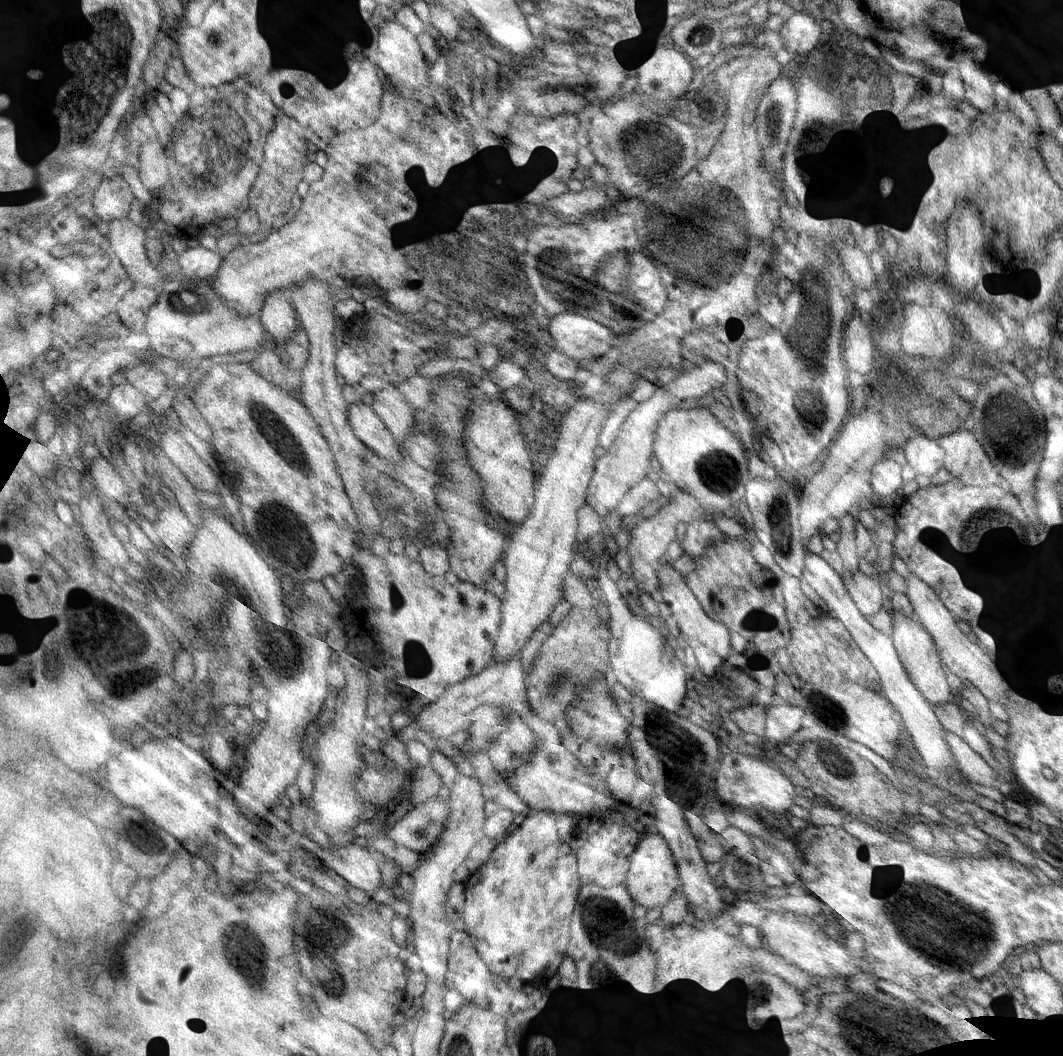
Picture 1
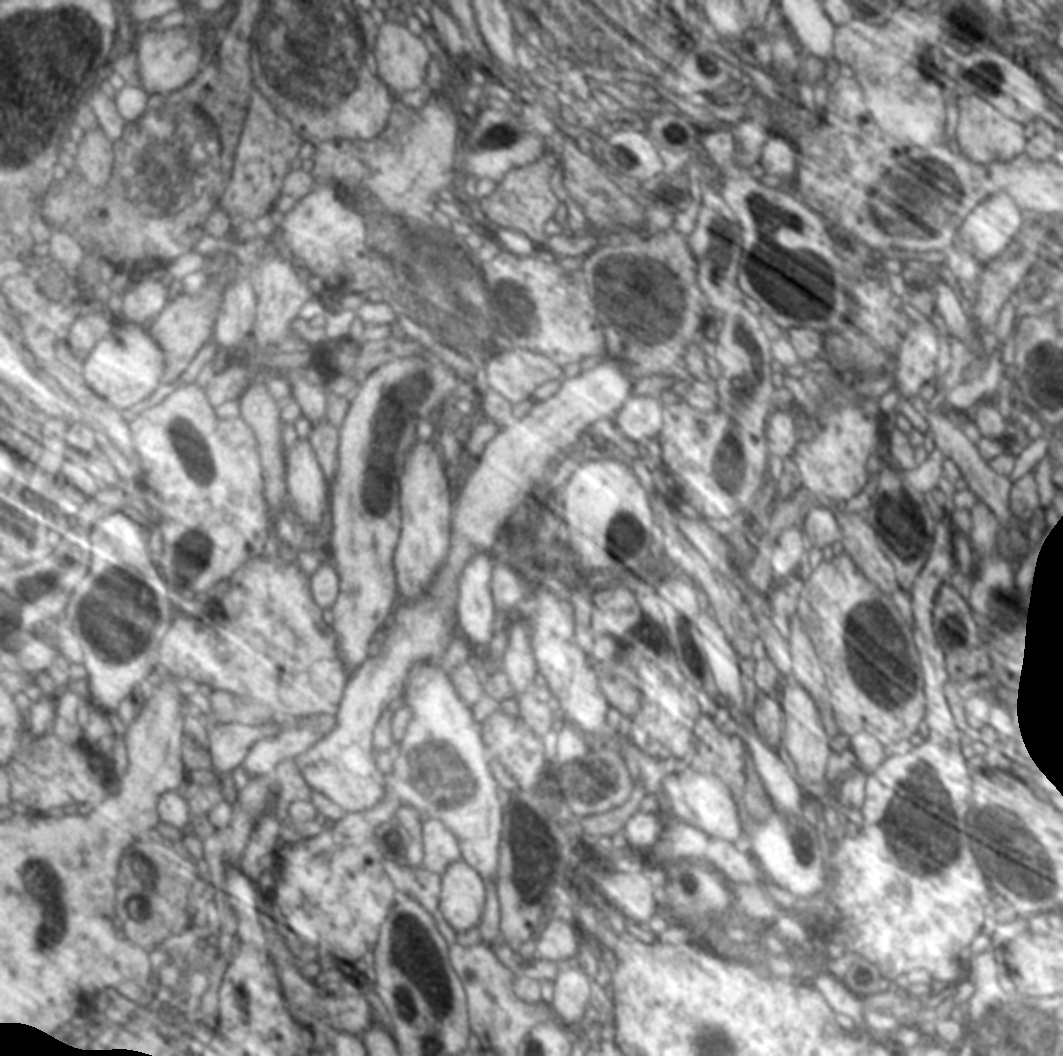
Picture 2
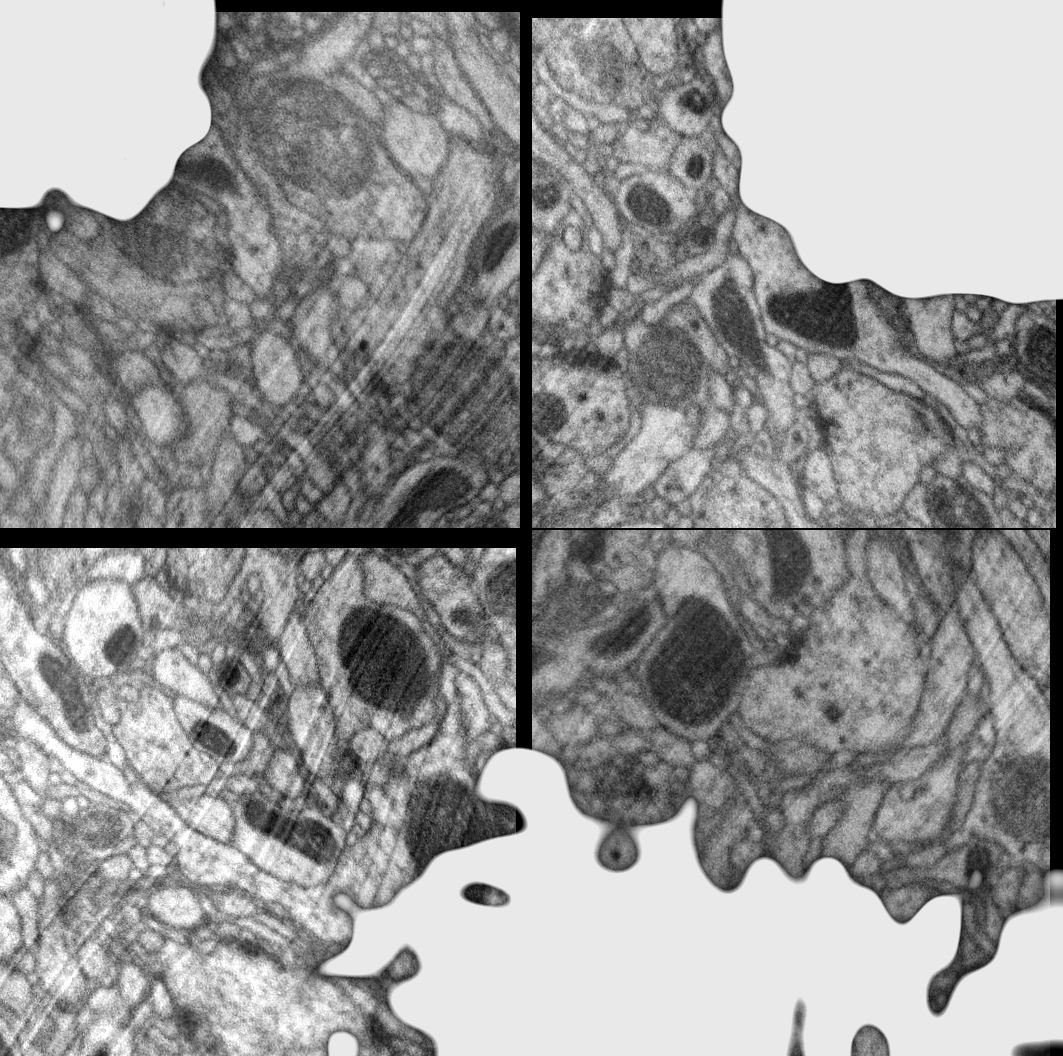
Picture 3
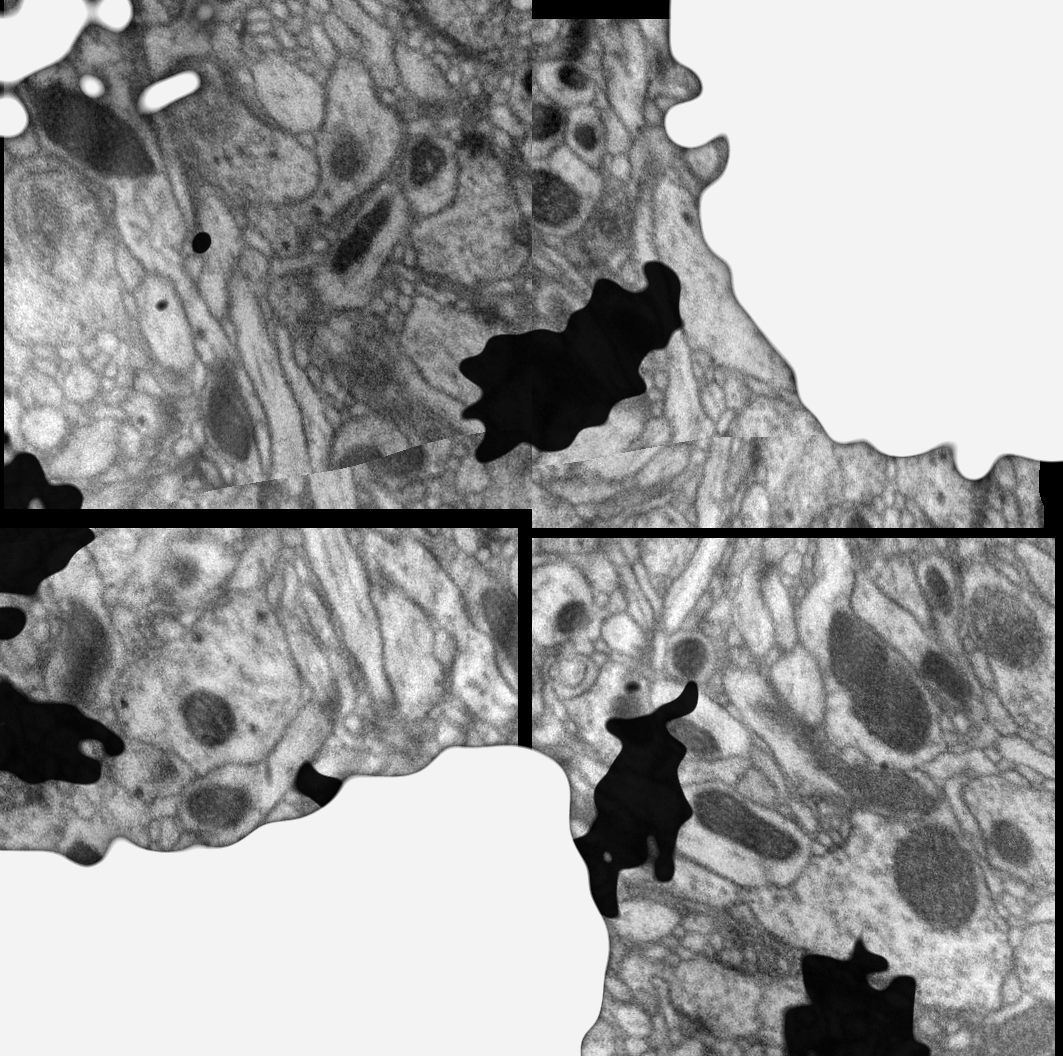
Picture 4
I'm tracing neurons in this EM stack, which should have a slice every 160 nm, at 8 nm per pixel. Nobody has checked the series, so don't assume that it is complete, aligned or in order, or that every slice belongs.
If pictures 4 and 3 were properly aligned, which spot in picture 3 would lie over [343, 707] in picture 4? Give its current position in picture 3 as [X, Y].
[962, 688]

